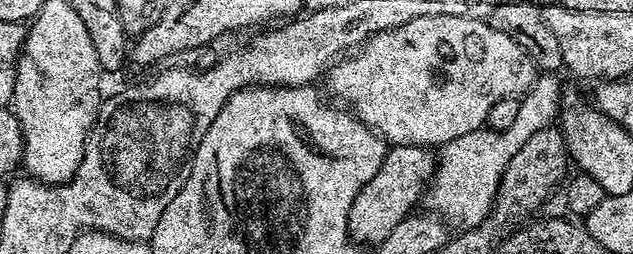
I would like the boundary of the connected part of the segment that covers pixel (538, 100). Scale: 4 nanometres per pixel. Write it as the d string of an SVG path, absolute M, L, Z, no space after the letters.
M542 74L534 81L534 87L521 97L520 114L516 122L502 132L493 132L485 126L472 134L464 134L452 142L441 145L436 156L436 171L424 200L430 203L429 211L437 214L451 229L467 230L476 227L494 206L500 186L500 178L516 150L540 130L551 127L559 115L559 103L563 87L558 86L559 77Z

